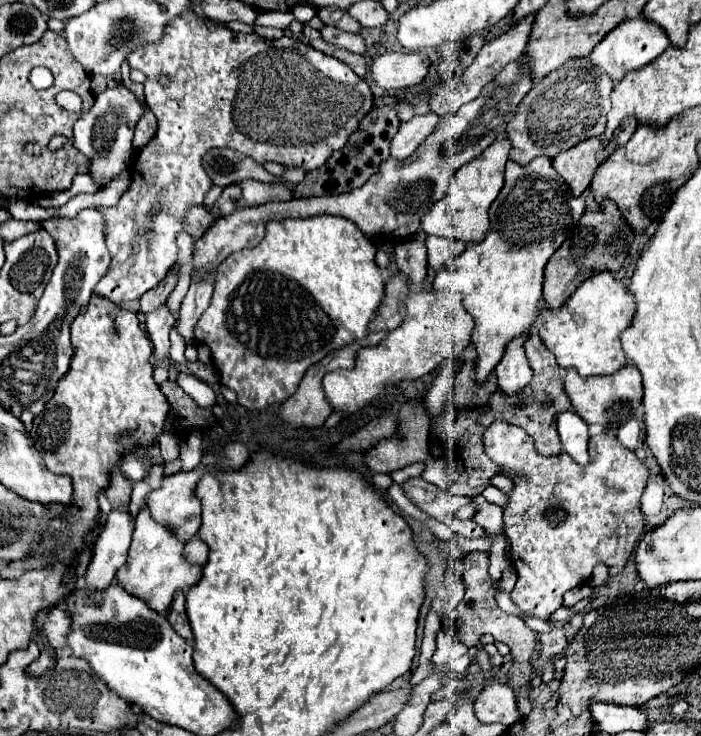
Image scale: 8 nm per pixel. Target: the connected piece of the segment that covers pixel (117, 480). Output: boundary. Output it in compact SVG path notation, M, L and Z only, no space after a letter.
M112 472L112 482L106 490L106 498L112 504L112 510L122 510L128 508L130 504L130 494L132 494L132 482L126 474L120 472L120 476L114 476Z

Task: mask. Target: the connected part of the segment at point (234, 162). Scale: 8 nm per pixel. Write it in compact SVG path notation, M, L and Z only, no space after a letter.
M210 148L202 156L202 166L204 166L208 178L212 180L212 184L220 186L220 188L230 186L244 178L254 178L260 182L280 182L278 178L268 174L262 168L262 164L258 164L250 156L244 156L230 148Z

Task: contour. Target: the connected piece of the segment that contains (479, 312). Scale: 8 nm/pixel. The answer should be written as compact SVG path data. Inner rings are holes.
M538 156L526 166L508 160L504 188L490 206L490 230L486 238L480 244L468 242L462 256L438 270L434 288L438 292L460 292L464 296L464 308L476 322L472 344L478 352L478 382L484 382L496 368L506 344L534 324L542 300L544 266L572 228L576 228L584 214L588 194L590 190L584 190L580 196L574 196L546 156Z

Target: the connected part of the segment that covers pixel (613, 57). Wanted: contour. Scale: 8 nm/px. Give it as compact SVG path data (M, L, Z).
M638 16L636 20L622 20L618 24L618 28L614 28L594 50L592 50L592 56L588 56L602 72L606 72L614 82L622 80L626 72L630 70L638 70L646 64L650 64L654 58L660 56L660 52L664 52L666 48L670 46L670 40L666 36L666 32L646 20L644 16Z

